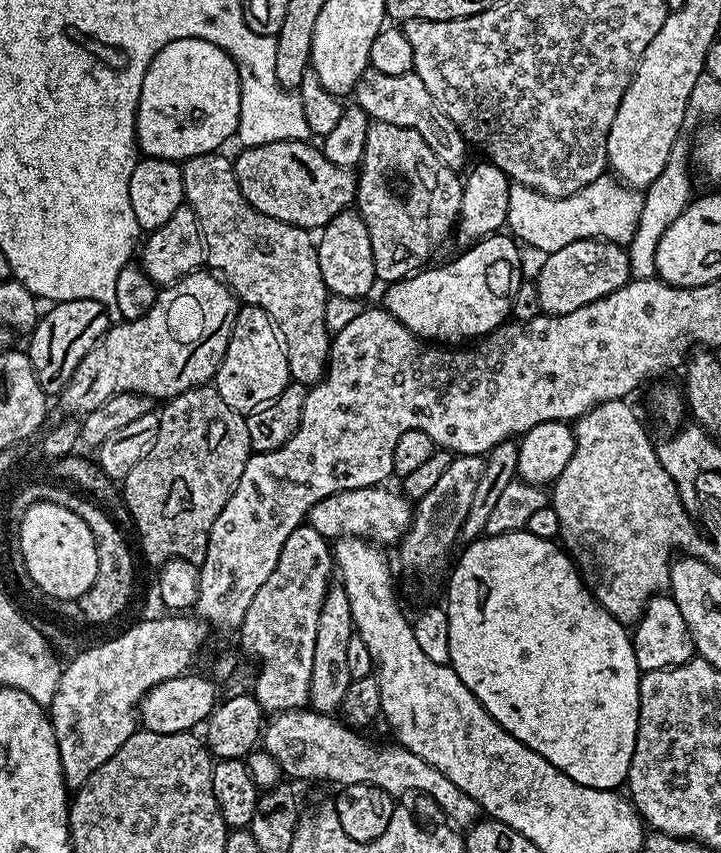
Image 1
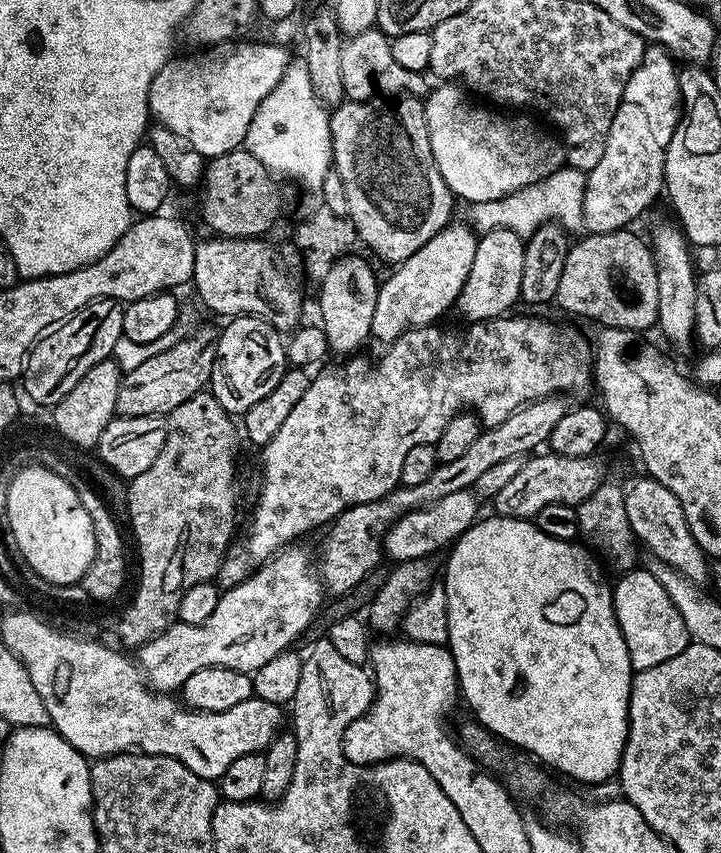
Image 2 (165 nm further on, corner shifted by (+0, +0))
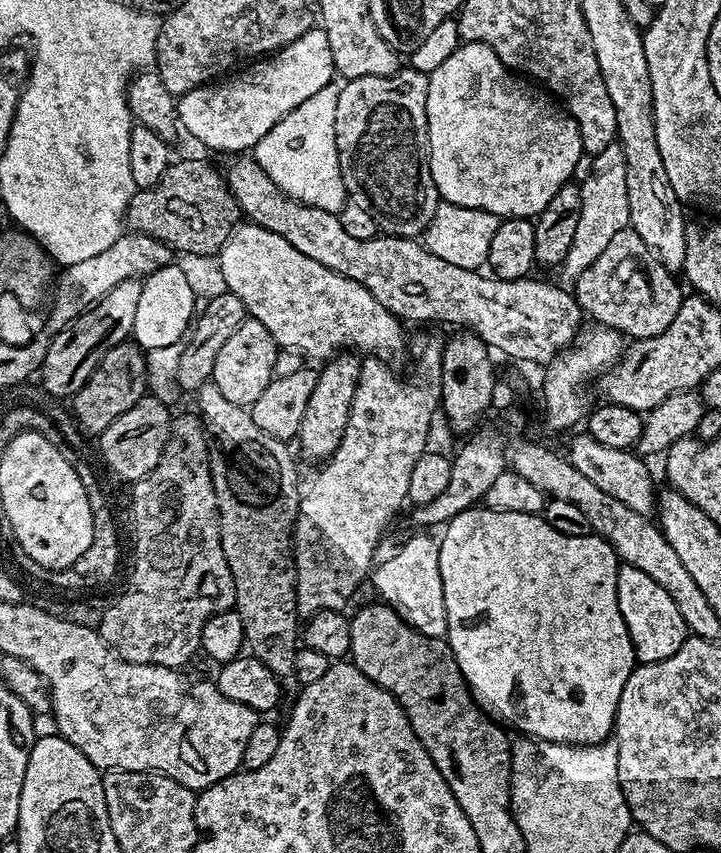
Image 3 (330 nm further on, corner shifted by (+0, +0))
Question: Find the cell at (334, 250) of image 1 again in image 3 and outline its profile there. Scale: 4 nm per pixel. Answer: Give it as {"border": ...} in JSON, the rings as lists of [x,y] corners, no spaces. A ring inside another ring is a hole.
{"border":[[[344,350],[331,357],[319,369],[314,391],[310,393],[310,402],[306,402],[306,414],[302,414],[302,426],[298,437],[299,455],[308,460],[327,461],[338,450],[342,442],[342,434],[346,430],[346,422],[350,418],[350,406],[354,402],[354,390],[360,381],[359,355]]]}

